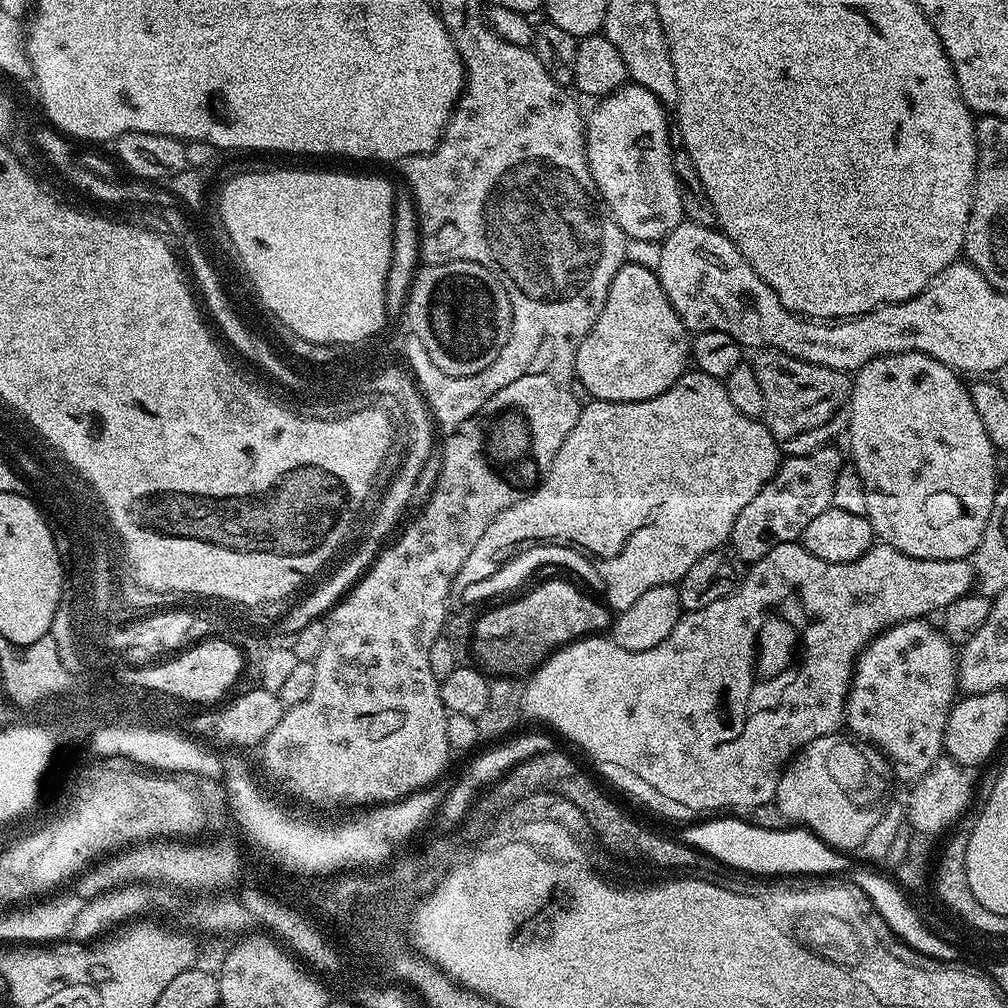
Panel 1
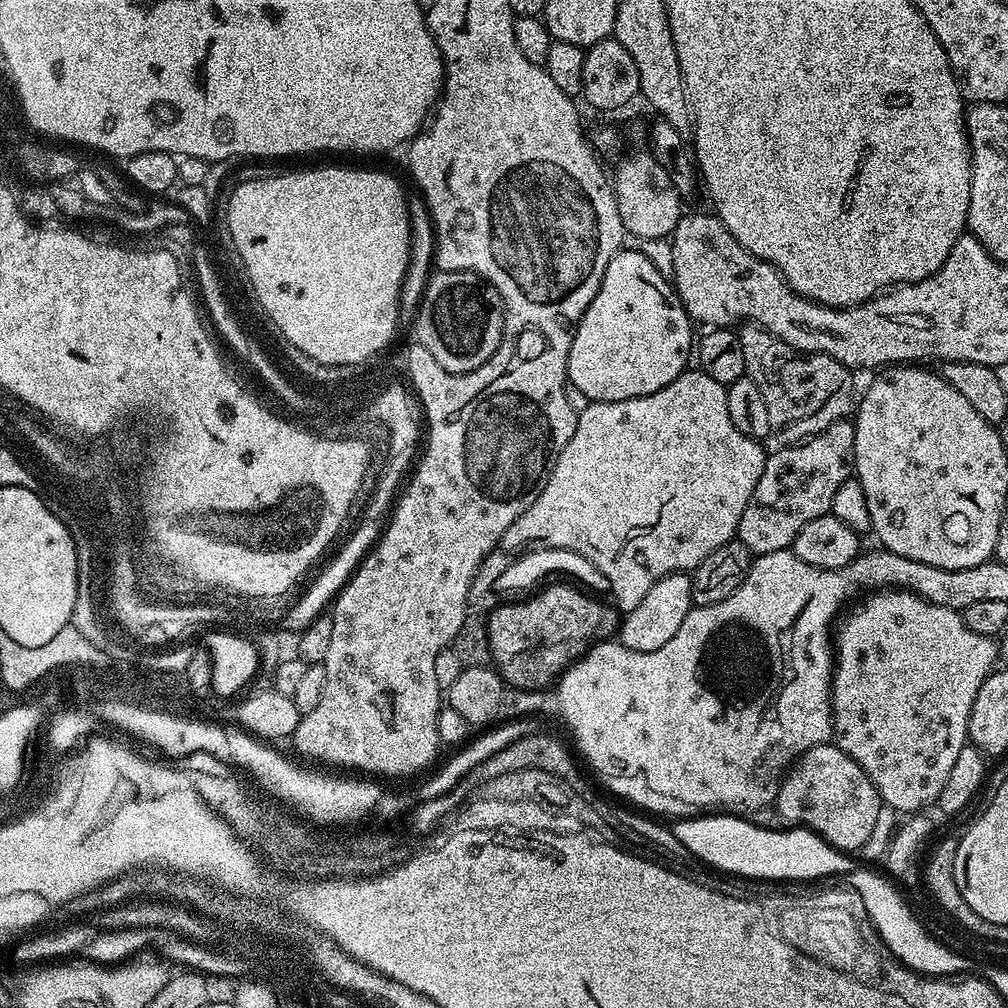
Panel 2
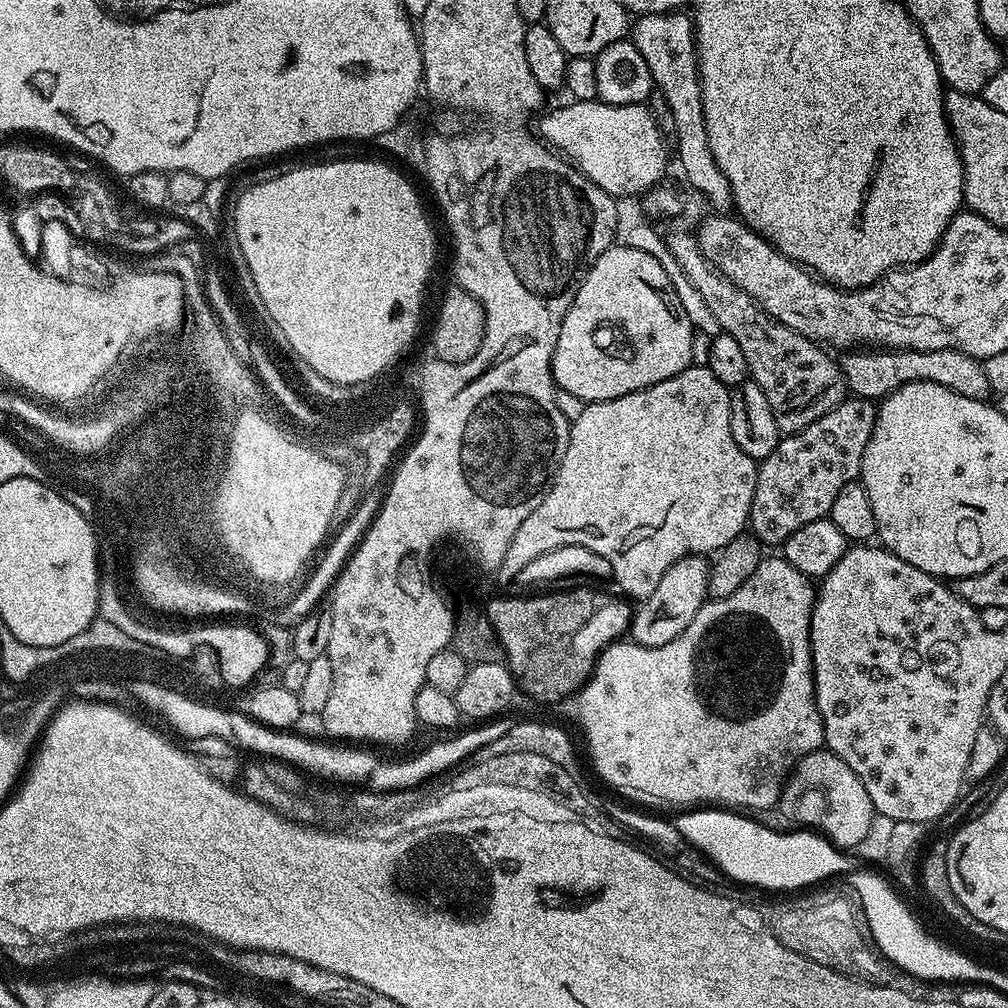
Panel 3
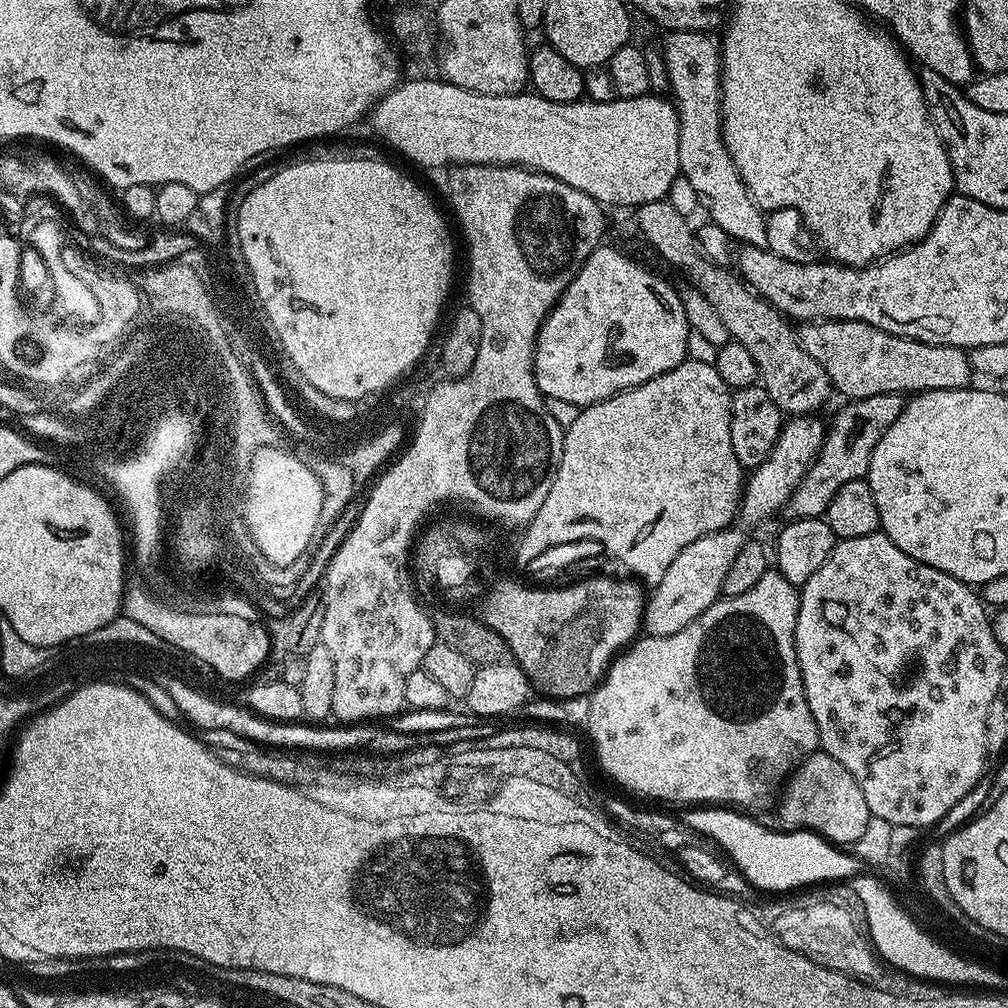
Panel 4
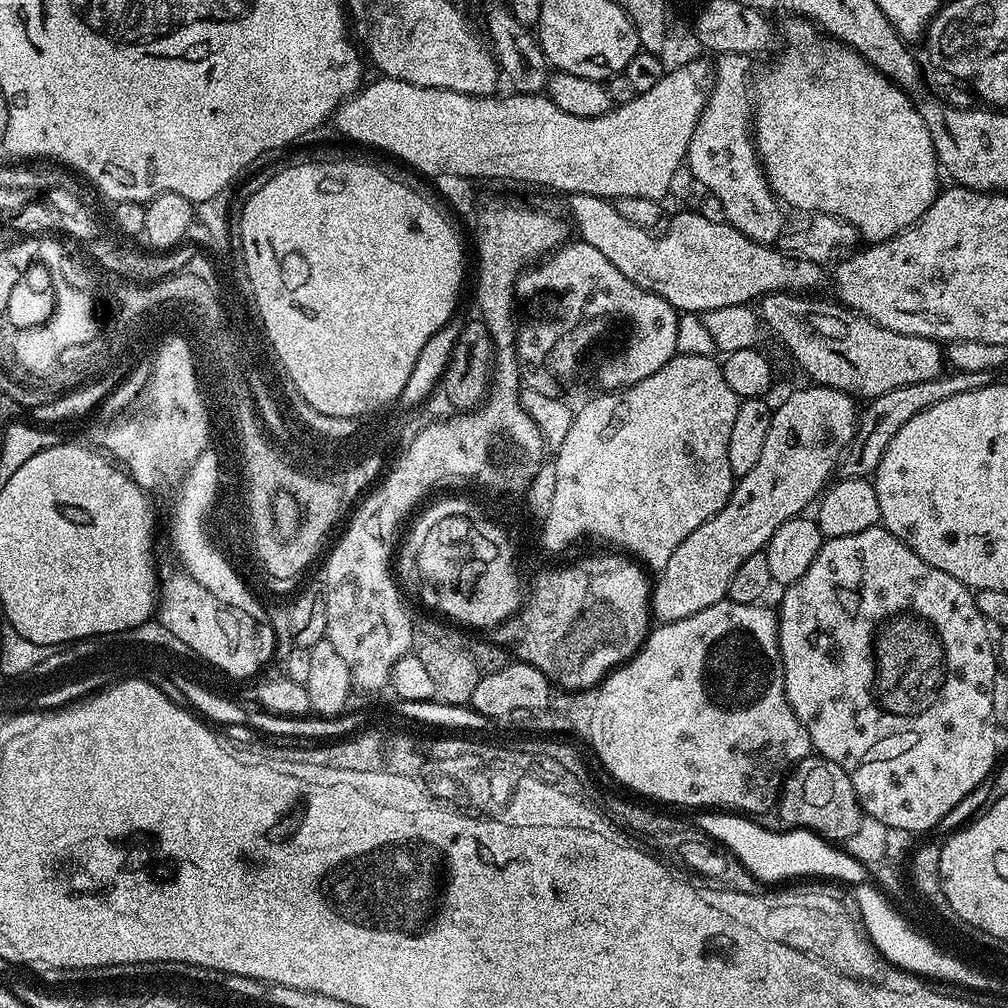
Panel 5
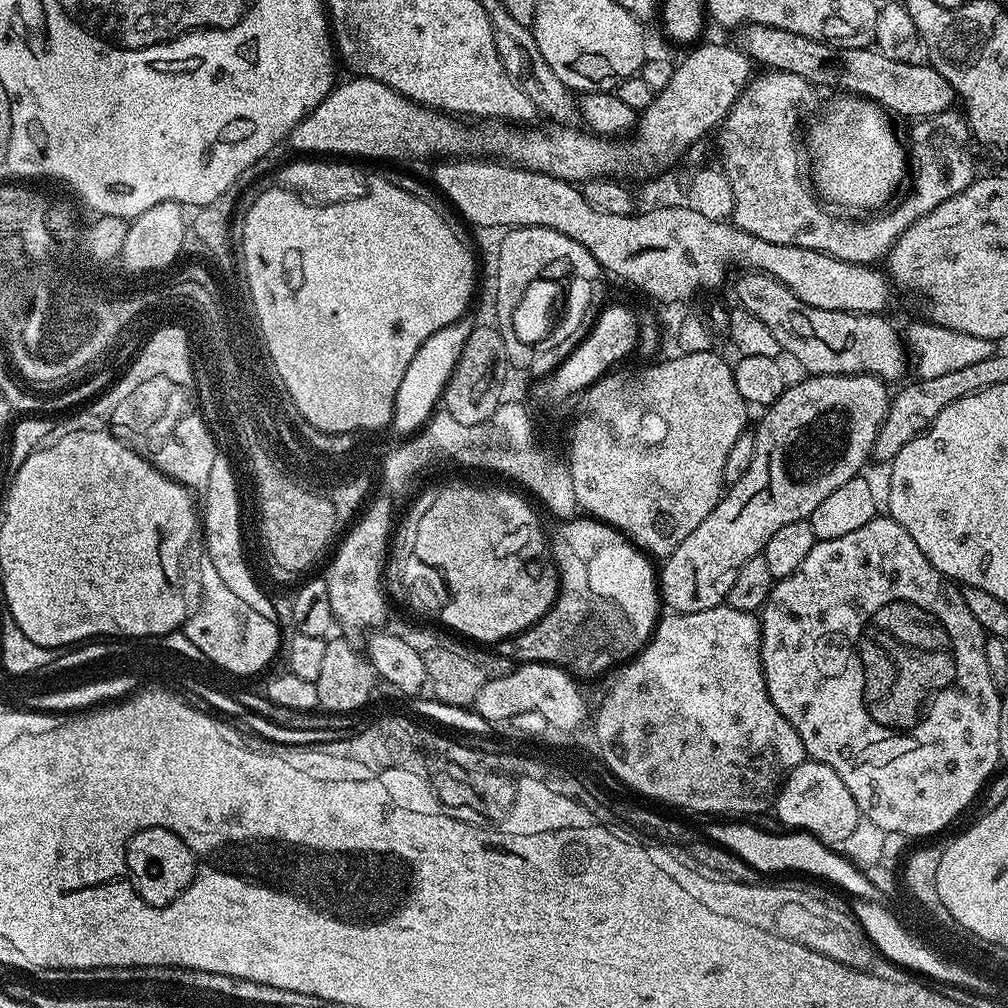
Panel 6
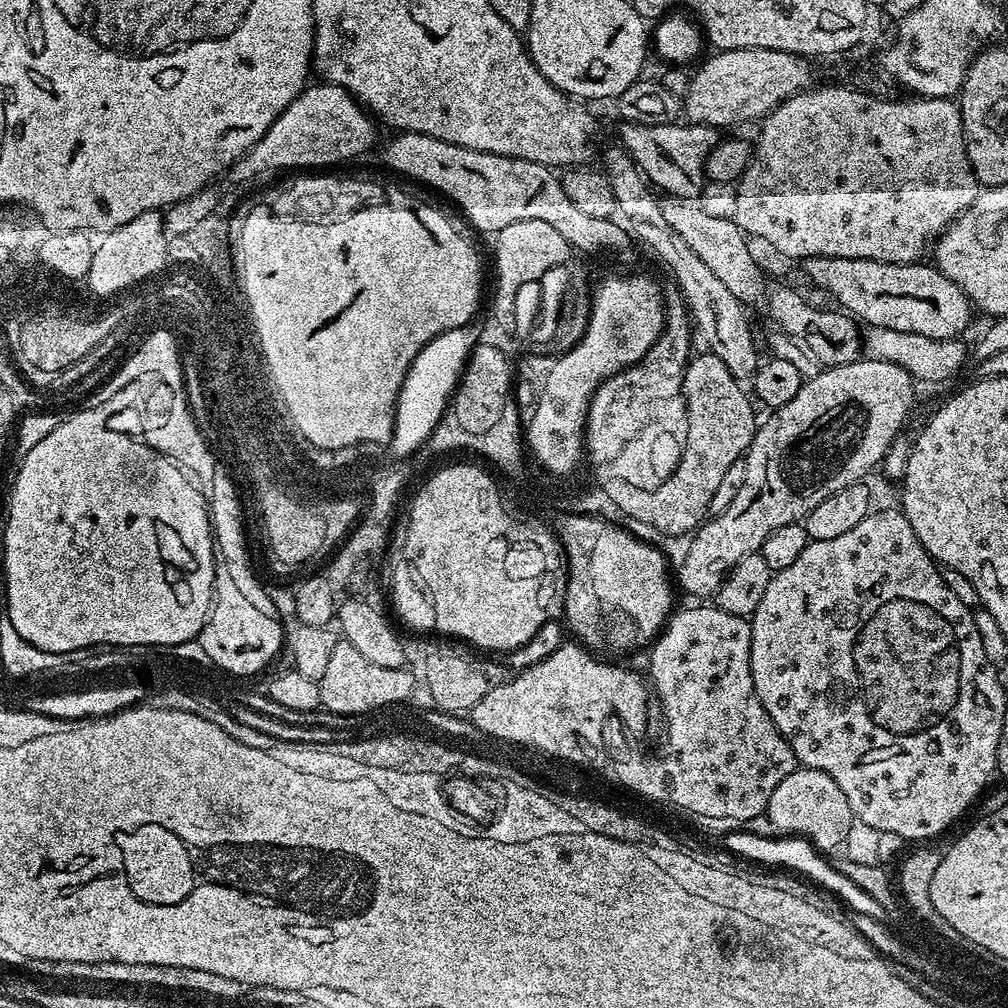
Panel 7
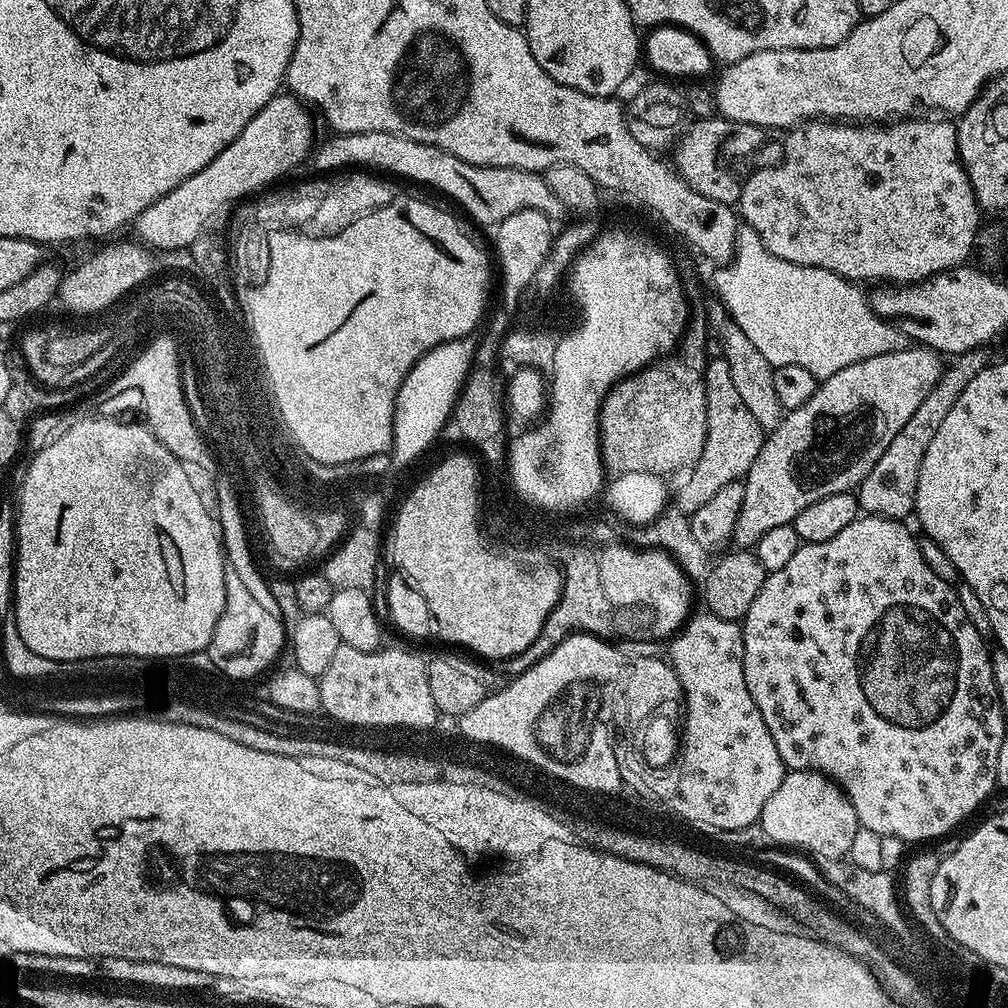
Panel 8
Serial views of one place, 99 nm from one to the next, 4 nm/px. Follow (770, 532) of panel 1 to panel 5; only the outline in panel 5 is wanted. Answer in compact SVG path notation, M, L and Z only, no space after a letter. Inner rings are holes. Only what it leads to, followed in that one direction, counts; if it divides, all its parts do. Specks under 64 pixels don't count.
M952 370L930 382L910 382L881 396L871 397L865 403L868 405L865 408L863 405L859 413L854 438L845 451L844 459L838 465L839 475L871 477L876 471L878 462L882 462L882 454L886 454L886 446L890 446L890 438L894 438L894 434L898 434L898 430L902 430L902 426L906 426L906 422L914 418L914 414L946 398L954 398L954 394L966 394L970 390L984 388L987 384L993 383L993 380L994 376L991 372L970 373Z

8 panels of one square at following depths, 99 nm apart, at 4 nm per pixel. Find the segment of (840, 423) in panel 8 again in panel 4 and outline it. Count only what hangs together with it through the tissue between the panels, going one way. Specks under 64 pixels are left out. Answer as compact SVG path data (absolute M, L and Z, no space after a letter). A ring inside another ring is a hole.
M816 414L794 416L781 428L774 450L768 455L766 462L762 462L757 468L751 469L750 475L747 477L744 494L740 501L739 515L741 517L749 516L752 520L768 520L775 512L779 513L783 509L784 503L790 498L790 494L796 489L798 482L802 482L802 478L808 473L808 467L812 465L812 461L820 453L826 431L825 421L820 421L820 418ZM729 526L718 530L714 534L706 534L698 538L698 542L690 542L670 567L662 582L658 582L651 589L652 597L647 597L642 617L642 628L649 636L669 636L678 634L690 622L694 622L711 604L721 599L724 590L724 579L738 558L738 550L746 543L746 536L737 526Z

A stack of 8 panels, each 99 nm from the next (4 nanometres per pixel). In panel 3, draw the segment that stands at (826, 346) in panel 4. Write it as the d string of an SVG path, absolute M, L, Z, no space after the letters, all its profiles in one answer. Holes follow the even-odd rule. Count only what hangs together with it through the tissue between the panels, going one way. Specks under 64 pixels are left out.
M872 346L867 350L848 350L841 356L844 357L839 357L838 363L844 371L844 381L848 384L848 392L856 398L883 398L894 390L919 380L938 382L938 386L946 386L946 390L954 390L954 394L962 394L962 398L988 400L990 396L983 363L962 350L953 348L946 350L894 348L889 350L883 346Z

